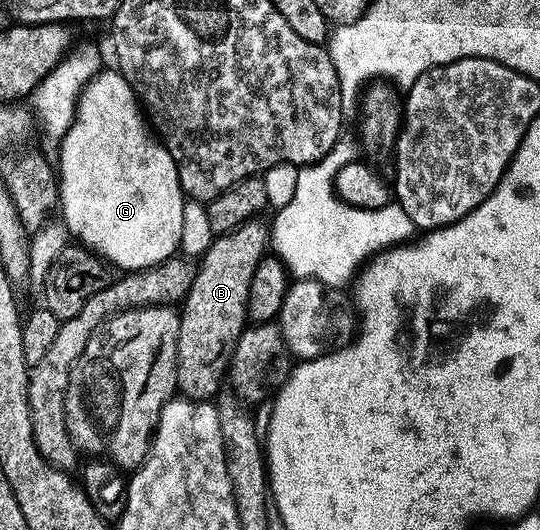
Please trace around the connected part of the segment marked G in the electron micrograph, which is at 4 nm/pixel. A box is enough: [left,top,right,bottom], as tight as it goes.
[58,69,186,272]

